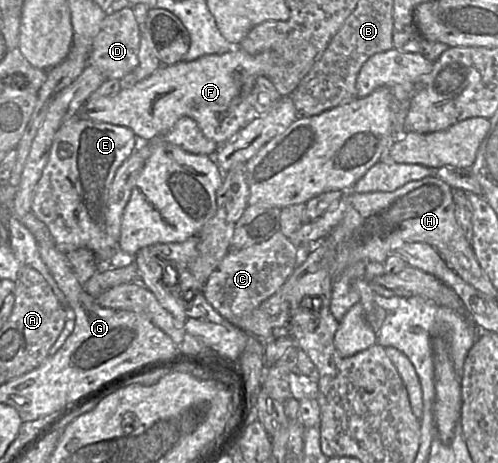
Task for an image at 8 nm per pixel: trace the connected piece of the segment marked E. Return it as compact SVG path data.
M77 115L64 122L55 133L48 161L32 195L31 212L48 227L59 251L68 254L78 248L87 248L97 259L97 252L104 248L106 205L111 183L118 167L137 145L138 139L129 128Z

